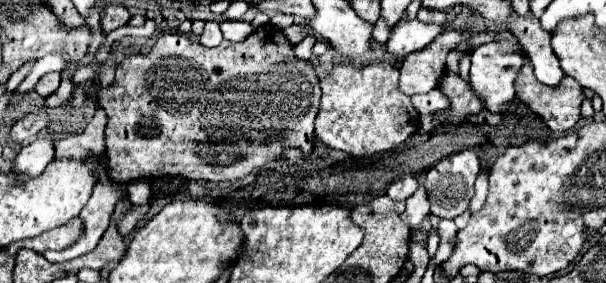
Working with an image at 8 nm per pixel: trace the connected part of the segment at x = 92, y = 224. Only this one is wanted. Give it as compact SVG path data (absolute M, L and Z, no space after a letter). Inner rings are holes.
M98 184L94 186L94 192L88 200L88 204L82 208L80 212L80 220L82 220L82 236L76 240L76 244L72 244L70 248L64 248L60 252L46 252L44 256L50 260L58 260L58 262L66 262L72 260L76 256L82 256L90 250L96 248L96 244L100 242L104 230L108 228L110 222L110 214L114 212L114 204L118 202L118 190Z

